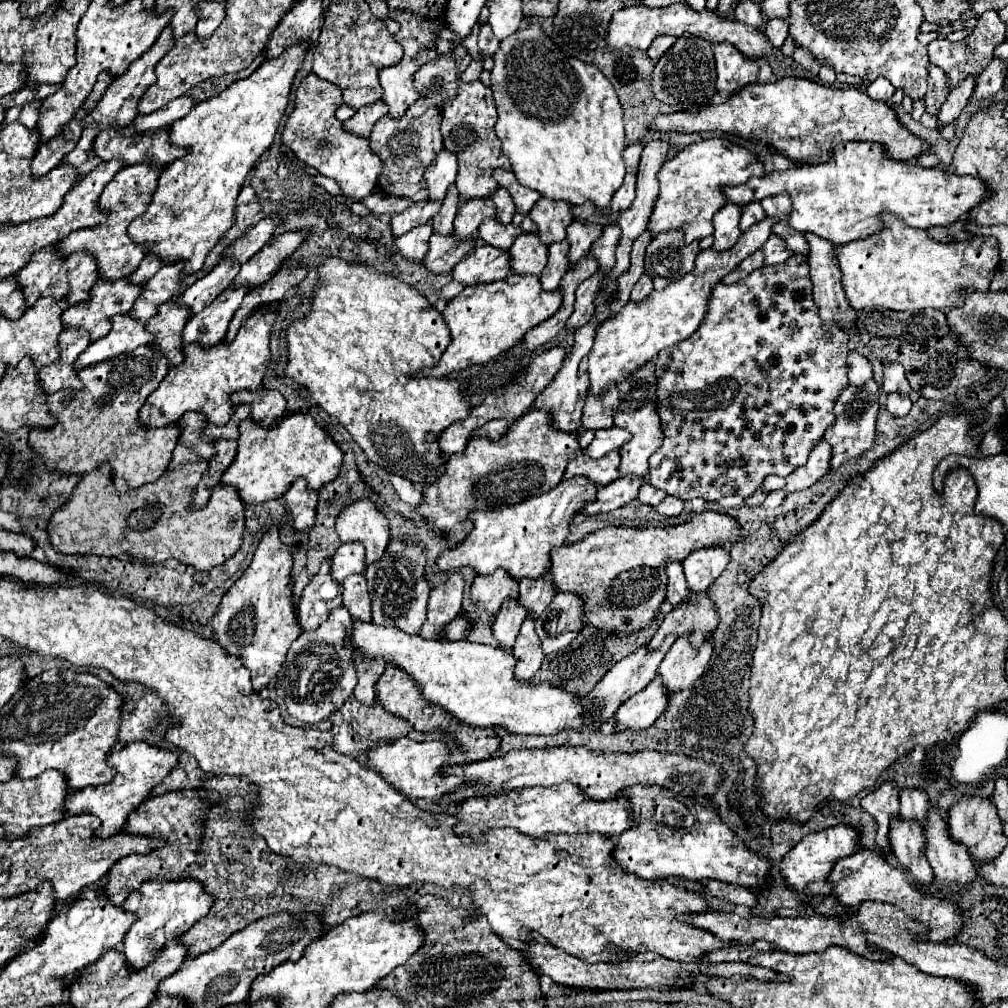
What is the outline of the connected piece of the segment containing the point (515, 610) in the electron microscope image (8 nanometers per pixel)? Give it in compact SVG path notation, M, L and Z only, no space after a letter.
M506 601L496 615L496 621L492 625L492 635L498 641L498 645L506 651L510 651L516 643L516 635L520 631L522 621L526 619L526 609L516 601Z

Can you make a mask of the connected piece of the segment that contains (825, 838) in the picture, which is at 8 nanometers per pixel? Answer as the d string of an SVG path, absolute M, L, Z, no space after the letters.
M844 825L806 835L800 843L796 843L796 847L792 847L792 851L788 851L788 855L784 855L784 859L780 863L780 875L784 877L786 885L792 891L796 891L804 897L830 895L830 887L828 887L826 879L828 879L832 865L838 859L848 857L856 845L858 845L858 831L852 827L844 827Z

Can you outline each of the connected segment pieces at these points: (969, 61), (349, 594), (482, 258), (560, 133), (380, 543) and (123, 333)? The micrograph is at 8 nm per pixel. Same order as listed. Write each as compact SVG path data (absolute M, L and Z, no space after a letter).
M986 11L984 15L978 17L978 25L968 37L964 37L960 41L936 39L936 41L928 43L928 59L930 59L930 65L936 65L944 71L944 75L948 79L948 87L954 89L968 75L980 75L988 67L988 63L992 61L992 53L994 53L996 45L1000 45L1004 39L1006 39L1006 27L1000 21L998 13Z
M350 575L342 583L344 593L342 593L342 605L350 611L354 619L370 621L370 595L366 587L364 575Z
M492 245L476 247L464 261L452 269L452 279L462 285L492 283L504 279L510 273L508 251L496 249Z
M530 25L530 27L522 27L518 29L514 35L510 35L508 39L504 39L500 43L500 49L496 51L494 57L494 69L492 69L492 91L494 91L494 103L498 109L498 121L496 121L496 135L502 141L502 153L510 159L512 163L512 171L516 175L516 179L524 185L530 187L534 191L538 191L542 197L548 199L556 199L556 201L566 201L570 205L582 205L586 201L592 201L598 209L606 209L614 191L620 189L620 183L624 179L624 159L622 159L622 151L626 147L626 139L624 139L624 125L622 125L622 107L618 101L616 91L612 91L612 83L608 83L608 79L604 79L604 73L590 65L584 63L580 59L574 59L566 53L562 53L552 41L550 37L546 37L542 33L542 29L538 25Z
M356 501L346 507L336 519L336 533L342 543L364 545L366 567L376 563L390 543L388 519L376 509L372 501Z
M116 315L112 319L112 331L90 343L88 349L74 361L76 371L108 361L116 355L134 351L140 345L150 345L152 343L152 335L148 335L148 331L144 329L144 325L140 325L138 321L132 321L128 315Z

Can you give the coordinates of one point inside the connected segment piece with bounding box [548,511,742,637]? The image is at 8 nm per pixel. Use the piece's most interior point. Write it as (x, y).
(619, 571)

